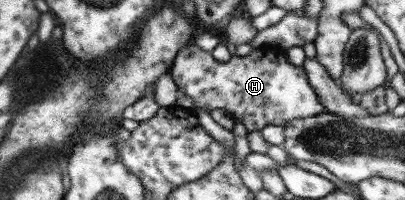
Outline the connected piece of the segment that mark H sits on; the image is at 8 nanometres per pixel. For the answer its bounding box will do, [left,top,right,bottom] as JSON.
[170,44,325,131]

